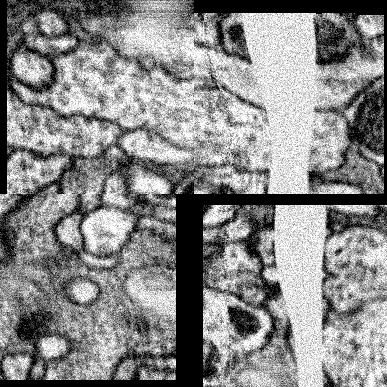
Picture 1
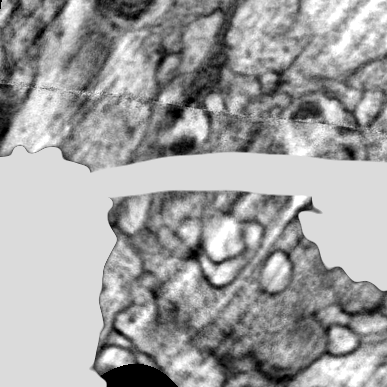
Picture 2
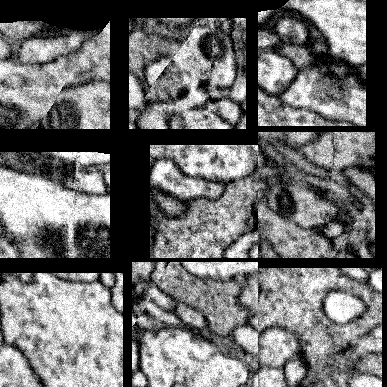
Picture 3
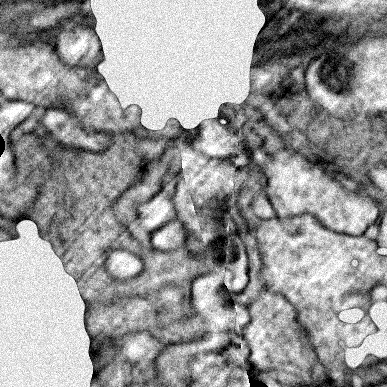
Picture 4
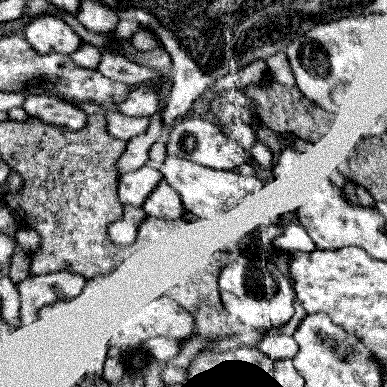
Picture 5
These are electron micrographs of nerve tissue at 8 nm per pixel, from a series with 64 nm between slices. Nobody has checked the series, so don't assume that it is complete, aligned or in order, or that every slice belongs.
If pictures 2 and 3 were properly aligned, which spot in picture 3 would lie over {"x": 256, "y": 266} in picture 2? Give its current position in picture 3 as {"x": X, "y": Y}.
{"x": 351, "y": 286}

